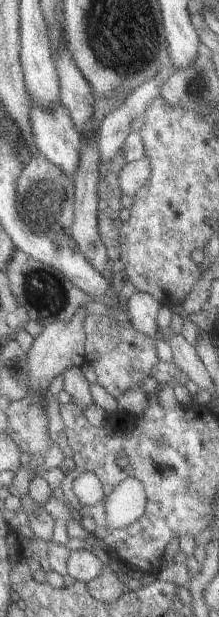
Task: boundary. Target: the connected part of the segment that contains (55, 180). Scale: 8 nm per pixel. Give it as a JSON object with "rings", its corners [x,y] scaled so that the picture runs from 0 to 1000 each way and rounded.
{"rings":[[[151,241],[132,264],[110,267],[73,298],[73,339],[96,357],[146,371],[151,376],[201,379],[256,376],[288,382],[324,379],[320,366],[338,358],[338,295],[329,287],[297,282],[269,271],[219,261],[169,241]]]}

